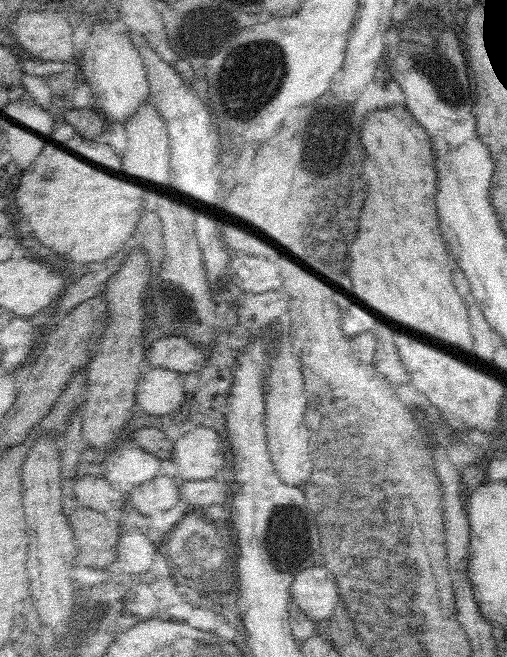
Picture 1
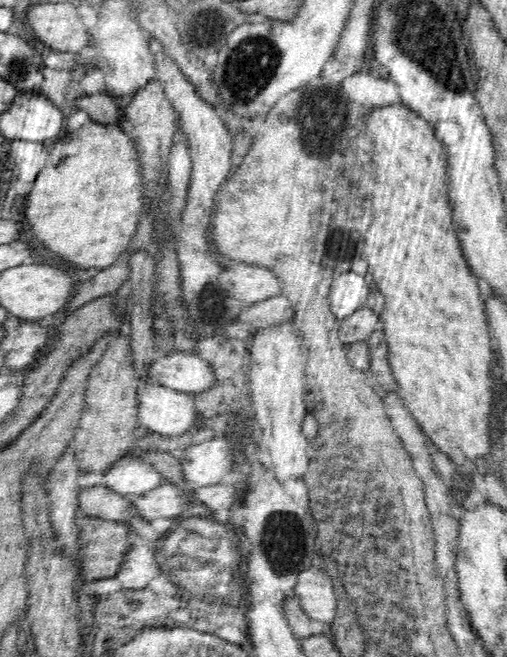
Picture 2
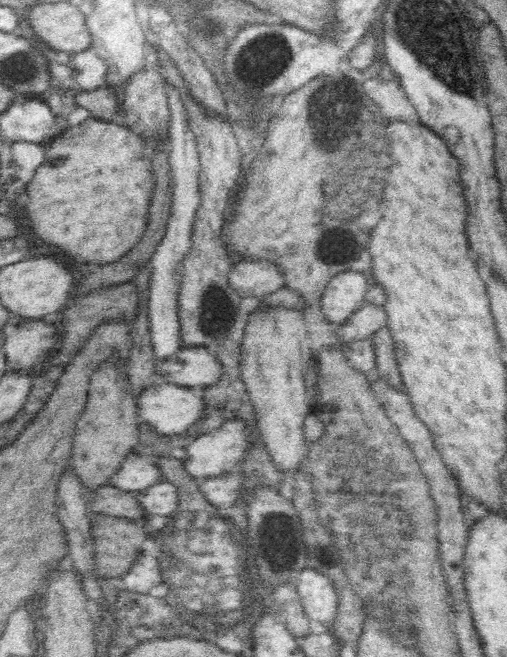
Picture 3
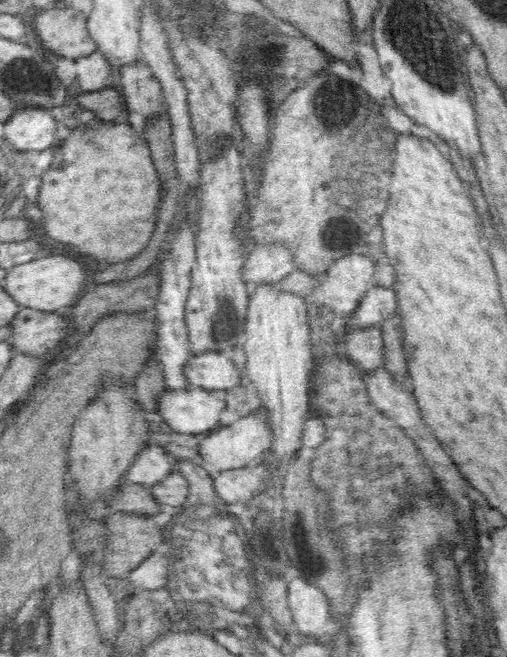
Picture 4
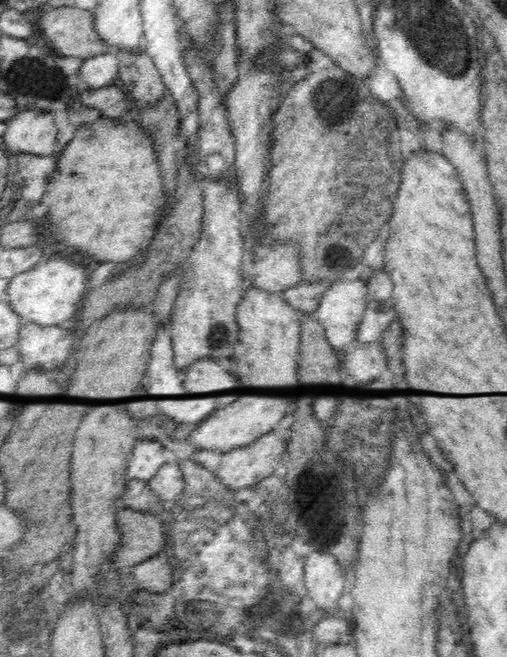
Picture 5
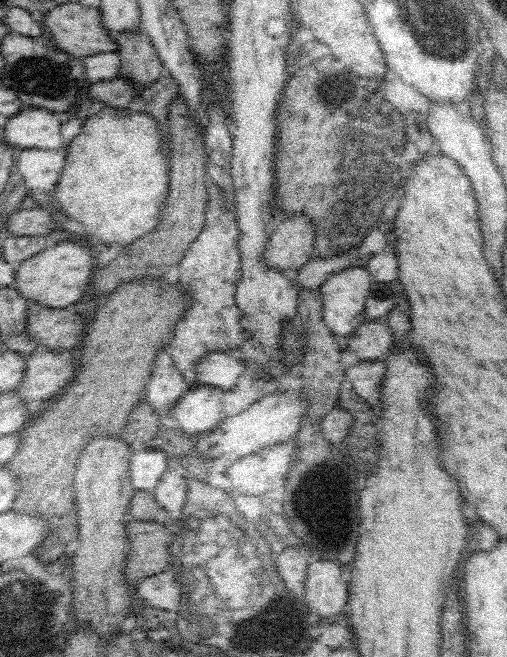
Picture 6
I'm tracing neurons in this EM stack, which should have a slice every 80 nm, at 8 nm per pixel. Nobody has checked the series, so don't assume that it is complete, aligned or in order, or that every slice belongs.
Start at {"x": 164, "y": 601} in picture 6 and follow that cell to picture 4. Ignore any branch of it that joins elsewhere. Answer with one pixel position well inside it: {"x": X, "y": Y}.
{"x": 153, "y": 573}

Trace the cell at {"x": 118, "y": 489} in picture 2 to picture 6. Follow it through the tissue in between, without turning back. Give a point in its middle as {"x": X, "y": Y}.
{"x": 147, "y": 467}

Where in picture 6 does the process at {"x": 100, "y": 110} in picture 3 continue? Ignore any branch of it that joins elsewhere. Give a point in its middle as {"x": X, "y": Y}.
{"x": 115, "y": 184}

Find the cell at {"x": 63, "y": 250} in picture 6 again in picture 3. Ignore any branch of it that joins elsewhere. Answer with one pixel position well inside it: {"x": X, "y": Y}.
{"x": 36, "y": 287}

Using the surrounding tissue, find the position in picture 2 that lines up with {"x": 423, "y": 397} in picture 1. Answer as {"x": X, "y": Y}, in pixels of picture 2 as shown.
{"x": 408, "y": 409}

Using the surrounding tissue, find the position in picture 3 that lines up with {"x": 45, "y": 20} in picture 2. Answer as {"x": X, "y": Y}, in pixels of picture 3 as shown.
{"x": 42, "y": 20}

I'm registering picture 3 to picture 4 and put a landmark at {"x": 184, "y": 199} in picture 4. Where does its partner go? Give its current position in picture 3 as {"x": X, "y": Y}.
{"x": 183, "y": 194}

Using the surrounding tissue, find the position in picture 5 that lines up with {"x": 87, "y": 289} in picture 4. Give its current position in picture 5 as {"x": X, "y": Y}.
{"x": 82, "y": 301}

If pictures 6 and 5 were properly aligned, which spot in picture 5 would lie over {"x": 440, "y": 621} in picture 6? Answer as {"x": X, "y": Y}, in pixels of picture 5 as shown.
{"x": 440, "y": 613}

